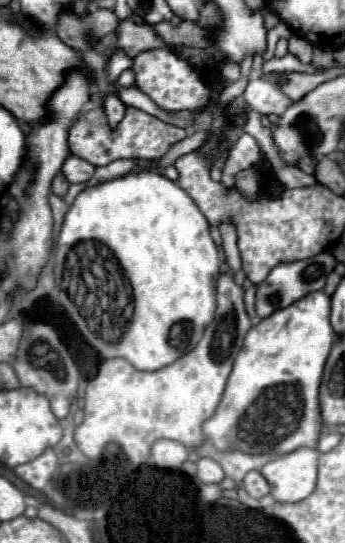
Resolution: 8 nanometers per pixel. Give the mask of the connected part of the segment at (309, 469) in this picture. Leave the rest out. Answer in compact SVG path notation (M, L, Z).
M298 448L286 456L268 462L262 468L278 502L300 502L316 488L318 450Z

